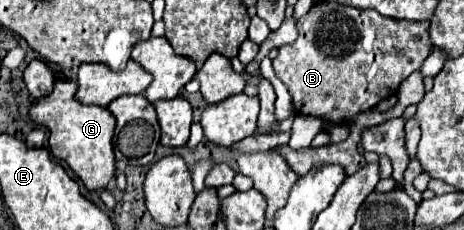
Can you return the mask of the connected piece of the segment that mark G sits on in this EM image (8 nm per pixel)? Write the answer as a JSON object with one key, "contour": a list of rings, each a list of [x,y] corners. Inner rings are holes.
{"contour":[[[57,78],[53,92],[39,98],[29,106],[29,118],[51,130],[49,148],[55,158],[61,158],[69,168],[83,180],[89,190],[107,188],[109,180],[115,176],[115,154],[113,154],[113,132],[115,120],[107,108],[87,106],[75,100],[77,84],[67,78]]]}

